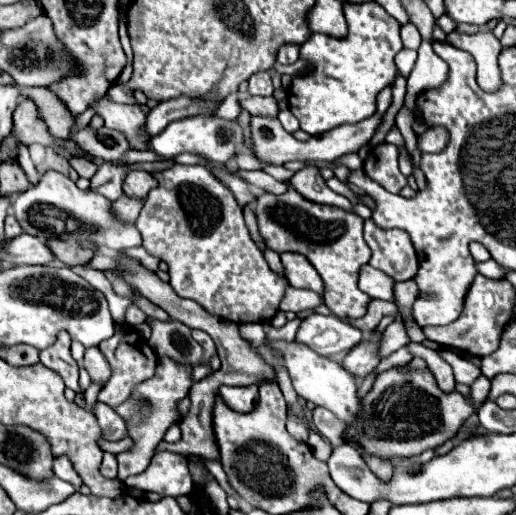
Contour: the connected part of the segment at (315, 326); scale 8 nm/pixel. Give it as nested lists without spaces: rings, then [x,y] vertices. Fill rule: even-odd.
[[[310,314],[302,320],[296,342],[306,344],[320,356],[334,356],[338,352],[348,352],[352,346],[356,346],[364,334],[342,322],[338,316],[322,316],[322,314]]]

